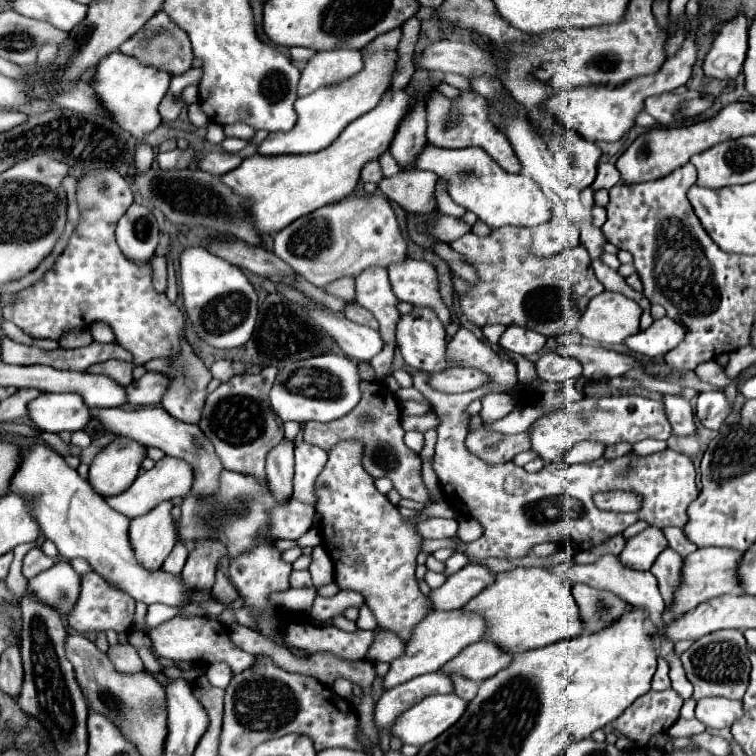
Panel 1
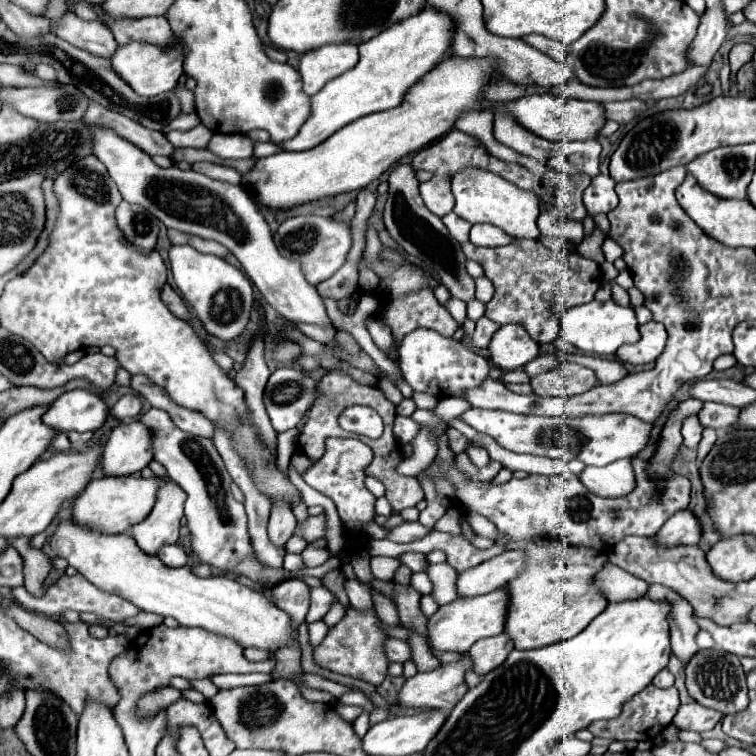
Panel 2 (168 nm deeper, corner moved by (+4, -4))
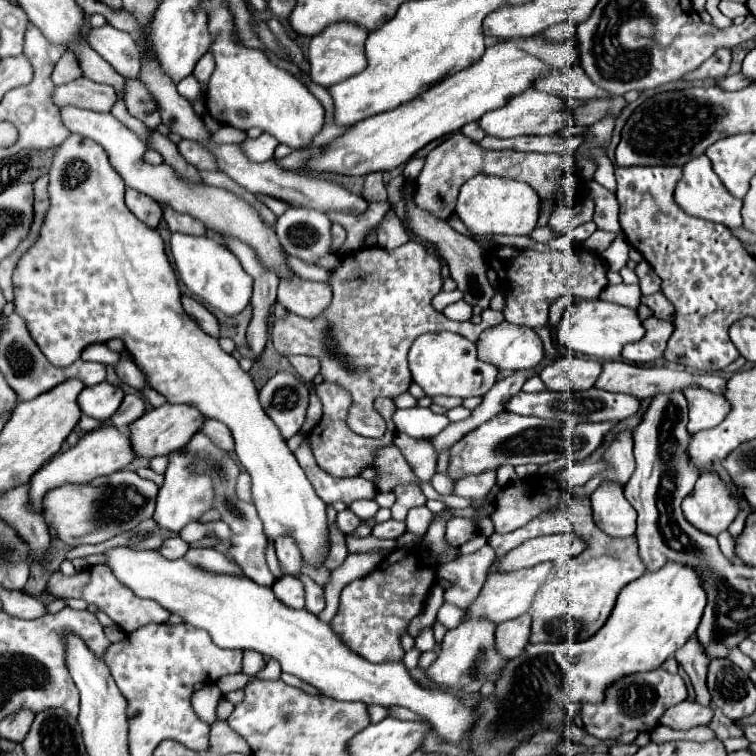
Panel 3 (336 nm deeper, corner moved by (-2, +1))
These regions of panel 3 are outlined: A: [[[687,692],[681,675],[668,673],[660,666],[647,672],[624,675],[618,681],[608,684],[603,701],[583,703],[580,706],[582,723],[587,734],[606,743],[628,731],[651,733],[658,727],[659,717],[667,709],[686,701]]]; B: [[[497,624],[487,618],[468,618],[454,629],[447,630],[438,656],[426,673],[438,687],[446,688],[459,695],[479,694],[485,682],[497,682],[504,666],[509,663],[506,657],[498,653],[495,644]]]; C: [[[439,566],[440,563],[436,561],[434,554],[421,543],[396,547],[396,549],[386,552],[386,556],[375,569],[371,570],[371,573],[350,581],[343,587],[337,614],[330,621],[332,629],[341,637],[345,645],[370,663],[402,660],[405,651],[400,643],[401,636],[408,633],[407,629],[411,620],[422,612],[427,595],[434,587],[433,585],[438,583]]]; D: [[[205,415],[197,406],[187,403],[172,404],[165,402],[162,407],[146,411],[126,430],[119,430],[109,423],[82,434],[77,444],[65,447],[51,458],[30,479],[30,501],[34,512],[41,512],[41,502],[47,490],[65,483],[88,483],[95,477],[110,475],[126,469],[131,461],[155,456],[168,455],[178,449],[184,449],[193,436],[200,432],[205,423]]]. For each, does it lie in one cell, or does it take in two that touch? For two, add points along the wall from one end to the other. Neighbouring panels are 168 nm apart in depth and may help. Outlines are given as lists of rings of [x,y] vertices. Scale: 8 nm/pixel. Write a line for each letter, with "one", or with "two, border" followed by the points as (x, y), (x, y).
A: one
B: one
C: one
D: two, border (127, 429), (131, 446), (137, 457)

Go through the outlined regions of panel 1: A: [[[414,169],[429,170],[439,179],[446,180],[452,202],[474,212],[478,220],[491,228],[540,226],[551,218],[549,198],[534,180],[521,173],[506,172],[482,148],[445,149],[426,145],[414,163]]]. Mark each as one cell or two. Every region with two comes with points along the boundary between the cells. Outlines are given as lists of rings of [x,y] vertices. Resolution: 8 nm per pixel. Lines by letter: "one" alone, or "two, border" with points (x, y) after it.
A: one

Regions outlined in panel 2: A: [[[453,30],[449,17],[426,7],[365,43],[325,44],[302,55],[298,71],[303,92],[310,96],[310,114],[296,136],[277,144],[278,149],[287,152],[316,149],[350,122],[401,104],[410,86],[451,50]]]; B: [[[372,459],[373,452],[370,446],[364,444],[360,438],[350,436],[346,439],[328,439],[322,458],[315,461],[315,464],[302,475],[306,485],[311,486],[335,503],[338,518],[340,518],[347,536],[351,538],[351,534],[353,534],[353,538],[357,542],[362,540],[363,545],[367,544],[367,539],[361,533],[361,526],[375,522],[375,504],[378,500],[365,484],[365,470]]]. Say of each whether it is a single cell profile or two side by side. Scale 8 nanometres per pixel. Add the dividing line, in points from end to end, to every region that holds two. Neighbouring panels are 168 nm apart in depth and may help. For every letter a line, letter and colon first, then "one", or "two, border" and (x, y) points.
A: two, border (358, 45), (357, 53), (359, 57), (356, 64), (347, 71), (329, 79), (310, 97)
B: one

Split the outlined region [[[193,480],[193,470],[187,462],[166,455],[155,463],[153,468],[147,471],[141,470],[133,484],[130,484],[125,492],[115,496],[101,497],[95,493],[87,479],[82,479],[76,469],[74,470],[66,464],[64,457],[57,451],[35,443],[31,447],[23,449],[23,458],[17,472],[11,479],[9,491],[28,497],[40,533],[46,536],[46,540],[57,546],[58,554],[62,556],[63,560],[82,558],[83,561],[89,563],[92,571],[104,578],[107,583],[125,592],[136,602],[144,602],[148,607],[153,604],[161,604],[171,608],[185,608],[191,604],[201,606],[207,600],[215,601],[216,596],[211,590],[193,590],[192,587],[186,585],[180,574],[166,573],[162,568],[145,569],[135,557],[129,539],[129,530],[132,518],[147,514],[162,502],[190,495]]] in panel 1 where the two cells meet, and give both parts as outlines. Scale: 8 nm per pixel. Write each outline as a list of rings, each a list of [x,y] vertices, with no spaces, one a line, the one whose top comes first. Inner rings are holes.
[[[35,443],[23,449],[23,458],[11,479],[9,491],[28,497],[40,533],[57,546],[63,560],[82,558],[93,572],[136,602],[144,602],[148,607],[161,604],[185,608],[216,600],[211,590],[193,590],[186,585],[180,574],[166,573],[162,568],[145,569],[137,561],[129,539],[131,519],[110,508],[104,497],[95,493],[88,480],[82,479],[76,469],[66,464],[63,456],[48,446]]]
[[[165,456],[155,463],[153,468],[147,471],[140,471],[137,478],[127,487],[125,492],[115,496],[104,497],[105,502],[116,512],[124,514],[126,518],[137,518],[147,514],[162,502],[173,500],[173,498],[183,498],[190,495],[193,486],[193,470],[191,466],[181,459]]]

